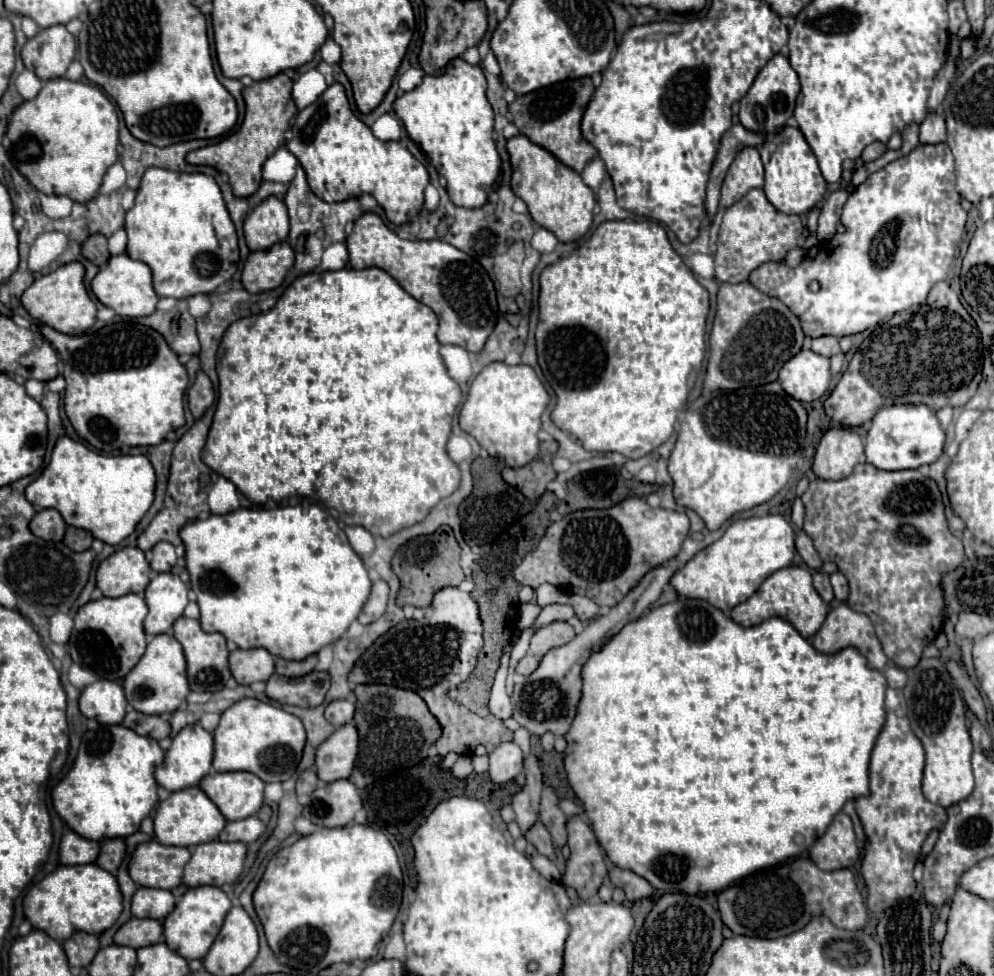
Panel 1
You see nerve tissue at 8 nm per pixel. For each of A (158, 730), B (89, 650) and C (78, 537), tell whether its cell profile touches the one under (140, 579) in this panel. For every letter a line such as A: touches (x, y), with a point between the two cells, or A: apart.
A: apart
B: touches (123, 595)
C: apart

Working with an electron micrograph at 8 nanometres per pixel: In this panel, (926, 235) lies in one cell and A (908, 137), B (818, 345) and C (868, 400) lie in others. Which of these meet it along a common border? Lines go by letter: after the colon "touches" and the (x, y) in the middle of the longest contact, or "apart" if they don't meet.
A: touches (913, 148)
B: touches (824, 335)
C: touches (910, 307)

